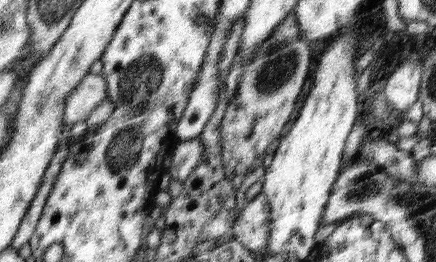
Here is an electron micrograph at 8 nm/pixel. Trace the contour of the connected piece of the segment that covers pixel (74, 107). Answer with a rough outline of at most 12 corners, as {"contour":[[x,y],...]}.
{"contour":[[87,74],[64,103],[63,130],[106,99],[106,79]]}

